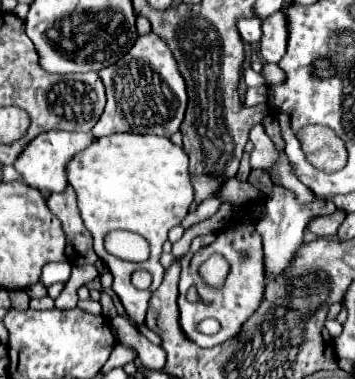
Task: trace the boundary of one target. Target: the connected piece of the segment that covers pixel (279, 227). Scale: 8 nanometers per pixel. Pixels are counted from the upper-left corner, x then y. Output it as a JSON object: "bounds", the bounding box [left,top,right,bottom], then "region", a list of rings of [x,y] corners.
{"bounds":[253,184,339,276],"region":[[[273,184],[271,194],[267,196],[267,216],[262,218],[253,226],[263,239],[263,250],[265,250],[265,268],[269,270],[271,276],[277,276],[277,272],[287,270],[287,264],[293,260],[299,244],[303,244],[303,234],[305,234],[305,226],[311,218],[315,216],[331,216],[335,214],[339,208],[335,208],[333,202],[325,202],[325,200],[313,200],[309,204],[301,204],[297,200],[297,196],[279,186]]]}

